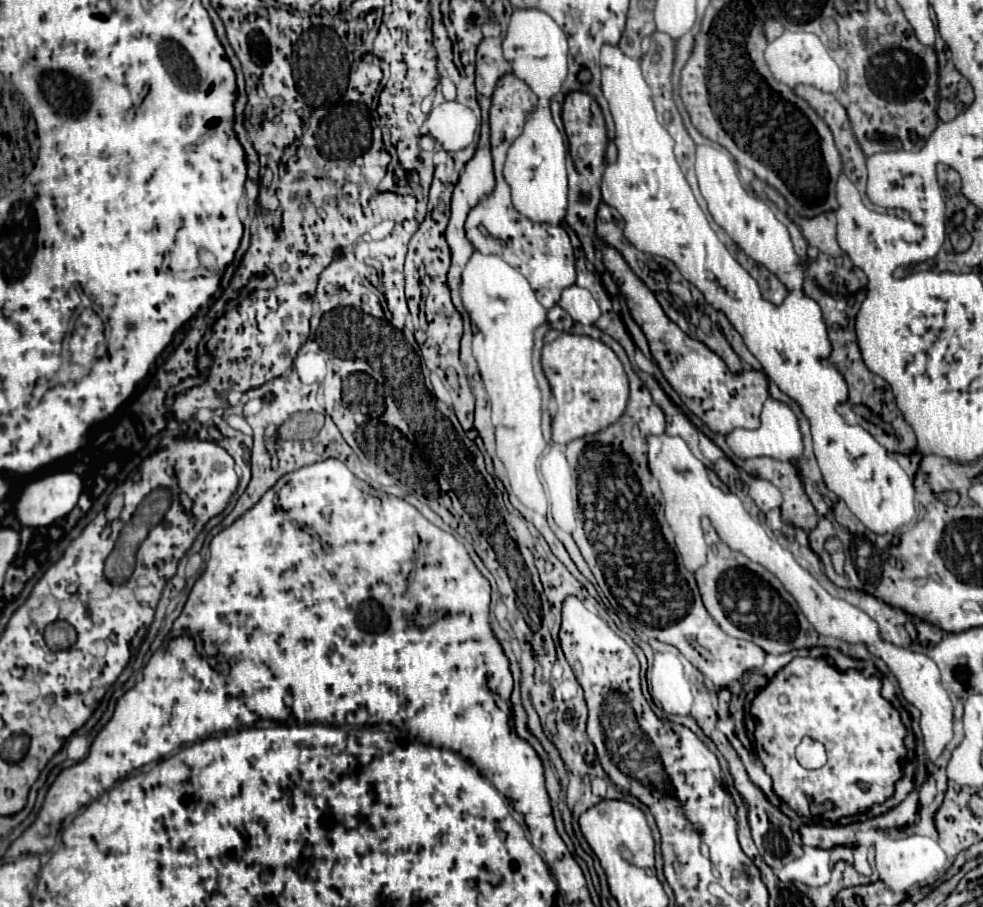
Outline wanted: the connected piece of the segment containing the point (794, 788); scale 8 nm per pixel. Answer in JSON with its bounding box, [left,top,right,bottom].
[751,656,907,822]

